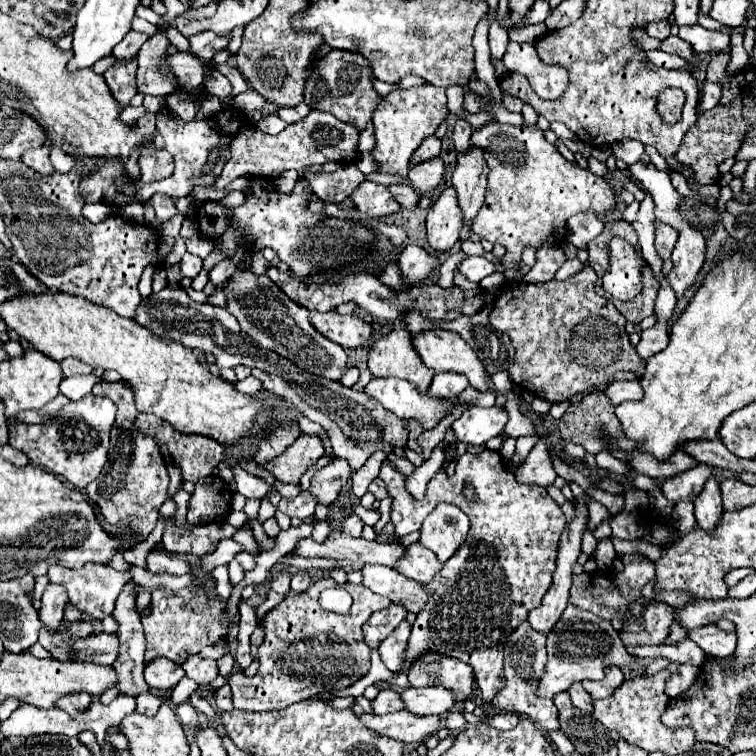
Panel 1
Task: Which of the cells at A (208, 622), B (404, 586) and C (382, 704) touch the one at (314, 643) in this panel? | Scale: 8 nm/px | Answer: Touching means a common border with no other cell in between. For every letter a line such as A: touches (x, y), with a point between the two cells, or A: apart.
A: apart
B: touches (376, 592)
C: apart

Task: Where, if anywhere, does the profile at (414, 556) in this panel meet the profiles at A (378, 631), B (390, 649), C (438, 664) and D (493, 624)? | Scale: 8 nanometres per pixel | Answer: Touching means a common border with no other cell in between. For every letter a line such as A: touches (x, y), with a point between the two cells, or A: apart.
A: apart
B: apart
C: apart
D: touches (438, 574)

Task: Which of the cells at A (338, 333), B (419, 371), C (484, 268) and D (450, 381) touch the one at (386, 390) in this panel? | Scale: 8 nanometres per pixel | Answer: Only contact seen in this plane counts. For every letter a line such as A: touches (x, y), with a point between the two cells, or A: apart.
A: apart
B: touches (405, 380)
C: apart
D: touches (439, 398)

